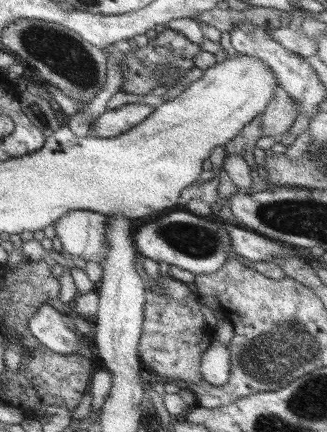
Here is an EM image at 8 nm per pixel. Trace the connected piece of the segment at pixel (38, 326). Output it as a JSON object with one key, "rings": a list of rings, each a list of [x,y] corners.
{"rings":[[[43,304],[43,306],[37,308],[35,314],[29,318],[29,330],[27,330],[27,332],[31,332],[33,338],[35,338],[39,344],[43,344],[47,350],[51,350],[51,352],[55,352],[55,354],[61,354],[61,356],[67,356],[67,354],[75,354],[75,348],[81,346],[83,342],[87,342],[87,340],[83,340],[83,338],[77,338],[77,334],[75,334],[71,328],[67,328],[67,326],[69,326],[69,318],[67,318],[67,316],[59,314],[55,308]]]}

